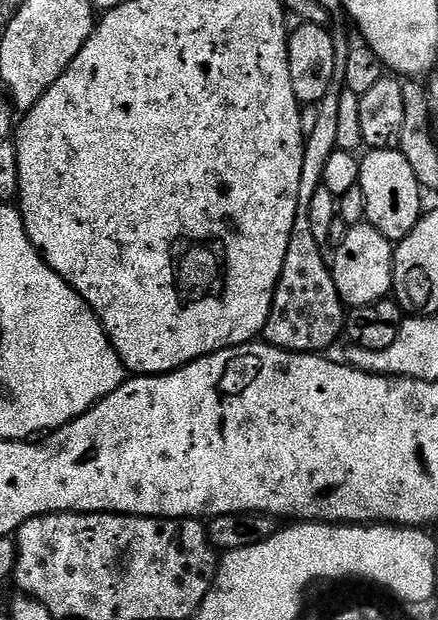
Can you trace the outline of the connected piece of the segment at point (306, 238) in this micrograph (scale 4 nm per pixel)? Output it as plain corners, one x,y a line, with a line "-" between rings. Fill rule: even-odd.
301,193
295,208
295,228
291,228
291,244
287,244
287,257
283,259
283,272
273,293
271,312
263,331
266,343
280,350
296,354
321,354
345,334
347,307
335,288
330,259
324,254
323,243
315,240
311,223
307,221
311,209
308,193

